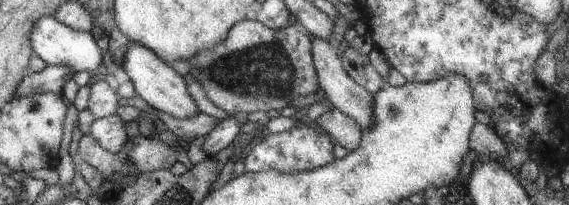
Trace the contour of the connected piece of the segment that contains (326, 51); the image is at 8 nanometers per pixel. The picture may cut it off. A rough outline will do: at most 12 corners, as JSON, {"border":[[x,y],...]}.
{"border":[[312,35],[319,90],[361,132],[373,126],[373,95],[355,84],[335,47]]}

